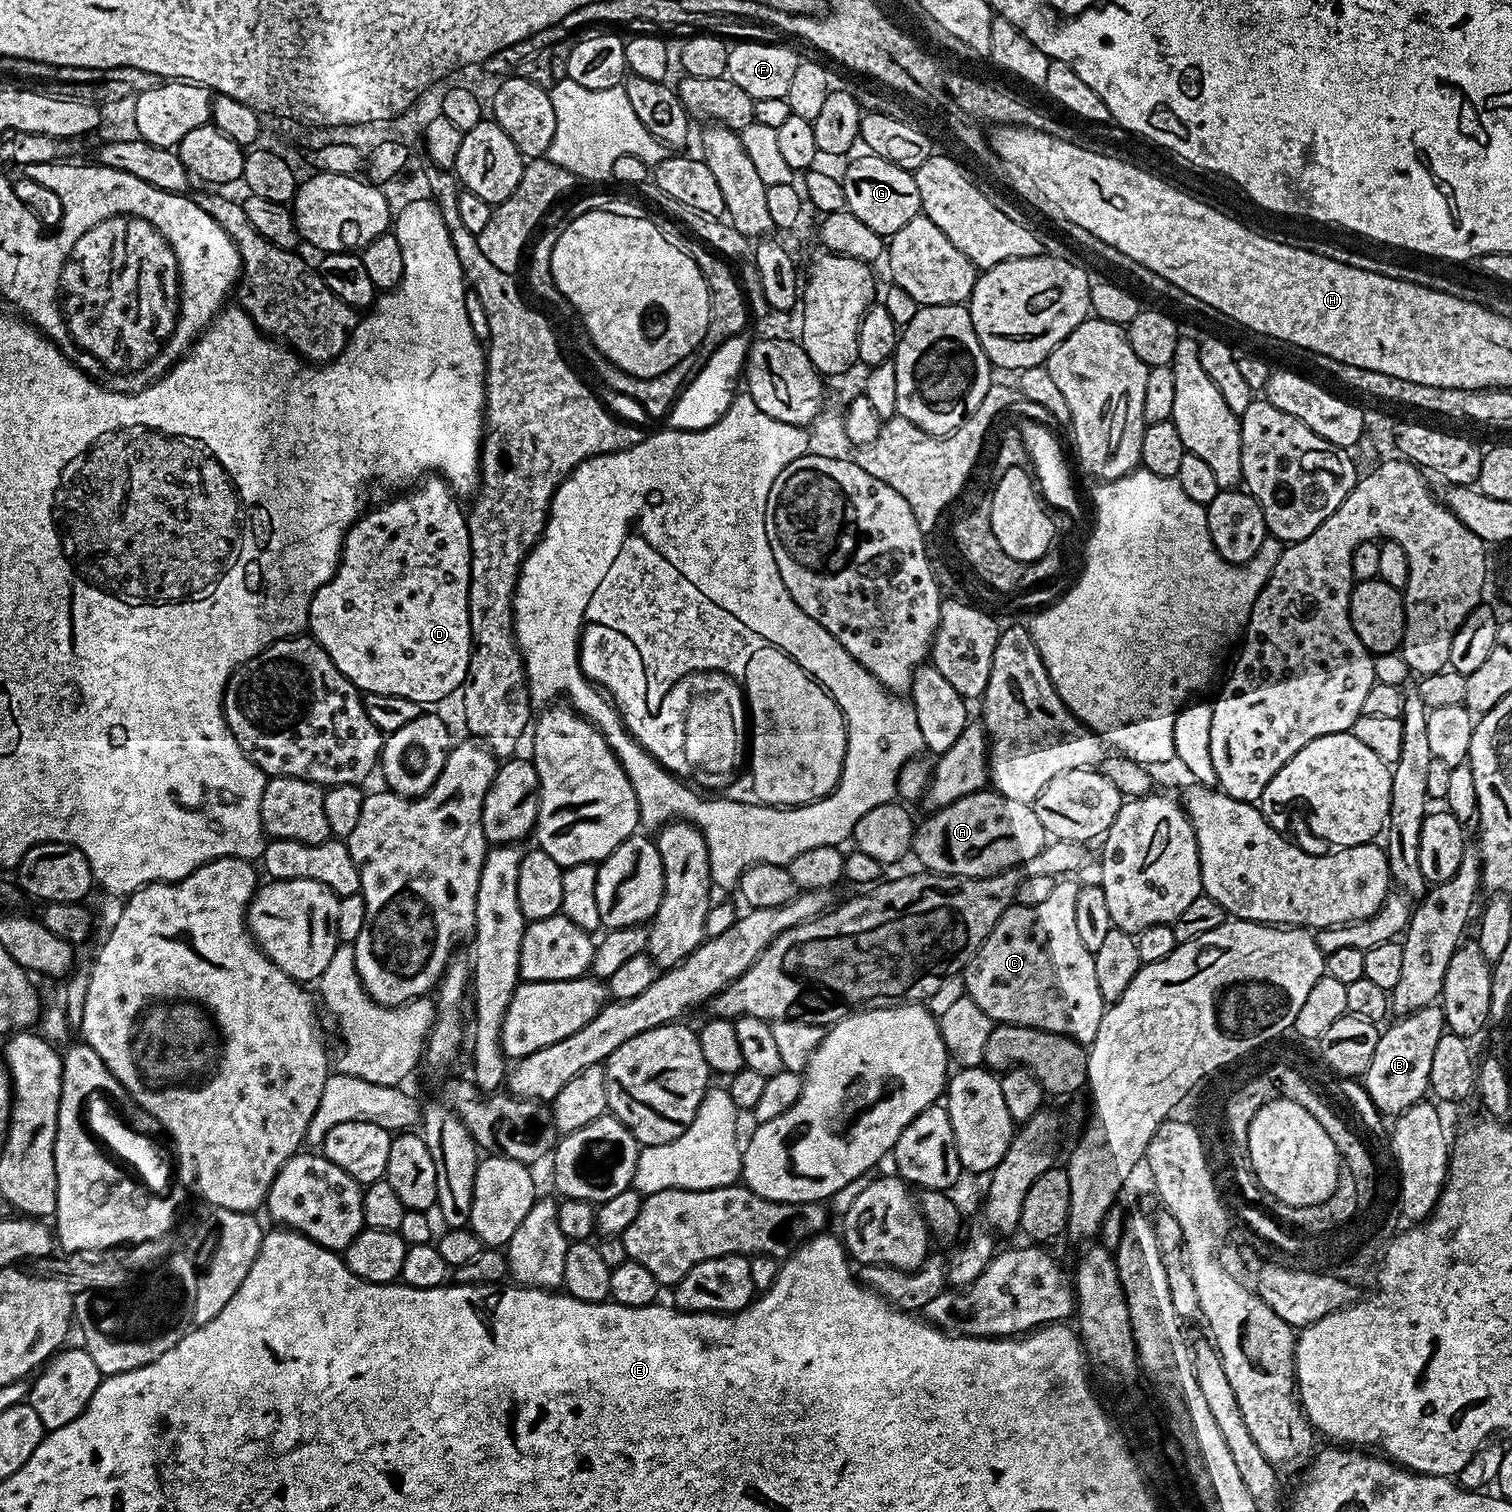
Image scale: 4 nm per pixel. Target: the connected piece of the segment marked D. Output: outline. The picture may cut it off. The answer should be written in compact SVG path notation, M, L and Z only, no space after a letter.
M421 479L409 490L405 496L376 508L373 512L365 511L357 518L352 527L344 536L344 550L340 558L340 564L336 567L336 573L322 585L307 601L308 628L312 639L316 640L330 654L330 662L346 674L346 678L355 688L364 694L382 694L383 696L397 696L406 698L410 702L418 702L421 706L436 704L444 700L452 691L463 685L470 658L472 657L472 635L470 634L470 614L468 613L468 587L470 586L470 566L472 565L472 551L470 550L470 538L468 537L468 522L465 509L460 509L458 501L452 497L448 489L449 481Z

